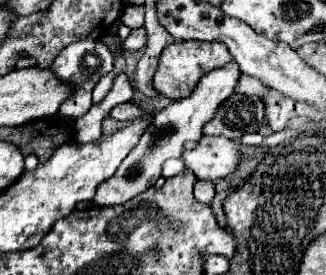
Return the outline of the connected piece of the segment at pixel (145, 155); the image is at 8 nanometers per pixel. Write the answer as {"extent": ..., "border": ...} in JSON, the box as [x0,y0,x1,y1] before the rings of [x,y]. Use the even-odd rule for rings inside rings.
{"extent":[93,61,241,207],"border":[[[235,61],[227,63],[221,69],[213,69],[209,71],[203,81],[199,81],[197,89],[183,99],[173,101],[169,107],[165,107],[163,111],[159,111],[155,115],[153,125],[149,127],[149,131],[145,131],[145,135],[141,137],[141,141],[137,143],[137,147],[123,159],[121,167],[115,171],[115,175],[107,181],[101,183],[101,187],[97,187],[97,193],[93,197],[93,203],[99,207],[109,207],[109,205],[123,205],[129,199],[137,197],[137,193],[143,193],[145,189],[149,189],[151,185],[155,185],[155,181],[161,177],[161,165],[171,159],[171,157],[181,157],[183,153],[183,145],[187,141],[195,141],[201,139],[201,127],[215,115],[217,107],[237,89],[241,71],[237,67]]]}

